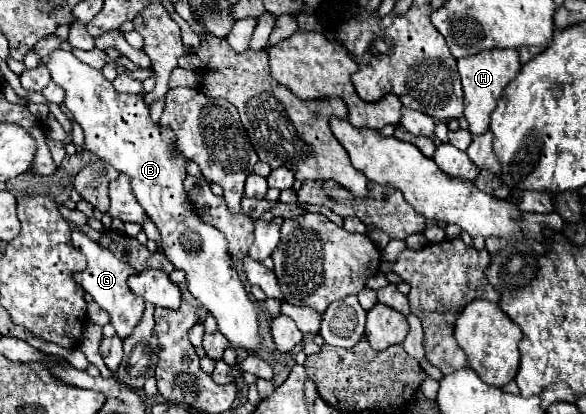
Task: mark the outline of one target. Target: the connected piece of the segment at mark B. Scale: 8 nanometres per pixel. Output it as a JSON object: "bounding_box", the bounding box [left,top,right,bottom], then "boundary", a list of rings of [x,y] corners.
{"bounding_box":[47,49,261,351],"boundary":[[[55,49],[47,69],[51,71],[53,81],[65,89],[63,103],[83,129],[85,149],[129,177],[133,195],[161,233],[163,255],[175,265],[175,269],[185,271],[191,295],[217,319],[219,331],[233,347],[255,351],[261,343],[255,307],[227,253],[227,239],[219,229],[201,221],[193,211],[183,187],[187,169],[185,157],[175,145],[175,133],[151,121],[143,95],[117,93],[101,71],[81,63],[71,51]]]}

